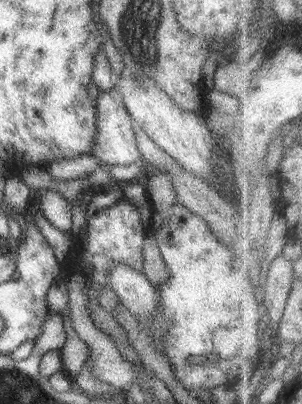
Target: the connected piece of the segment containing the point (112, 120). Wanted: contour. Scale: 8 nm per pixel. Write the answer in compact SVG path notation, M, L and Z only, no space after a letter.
M102 91L96 98L97 135L92 154L108 164L139 163L142 153L137 145L134 121L125 106L110 91Z

